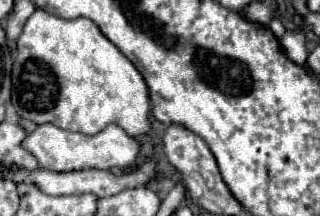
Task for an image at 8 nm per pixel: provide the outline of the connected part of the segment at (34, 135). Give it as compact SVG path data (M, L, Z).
M40 124L36 126L34 132L30 132L24 138L22 144L36 160L40 162L42 168L48 168L52 172L72 172L72 170L86 170L86 168L128 168L134 164L136 154L140 144L130 138L120 126L110 124L96 136L86 136L70 130L62 130L54 124Z

